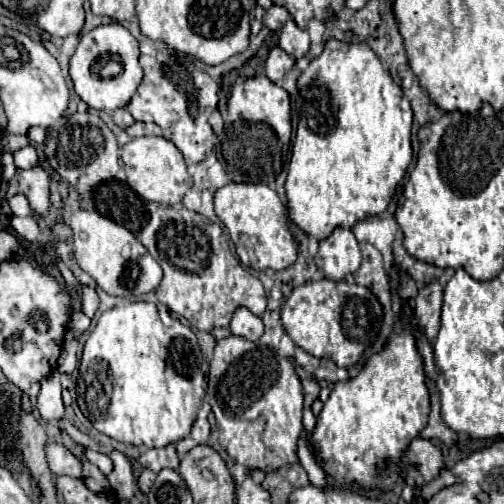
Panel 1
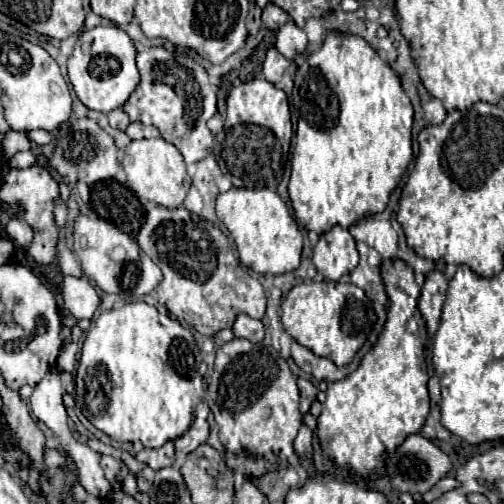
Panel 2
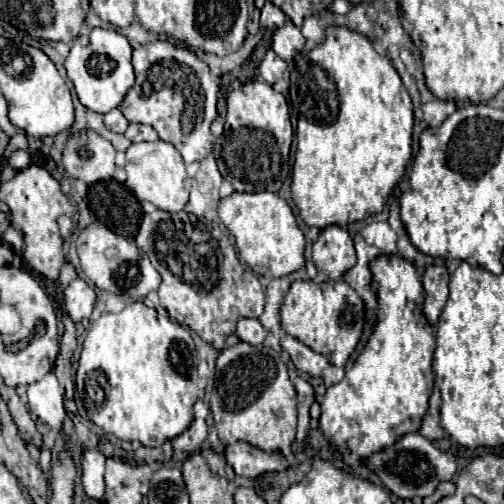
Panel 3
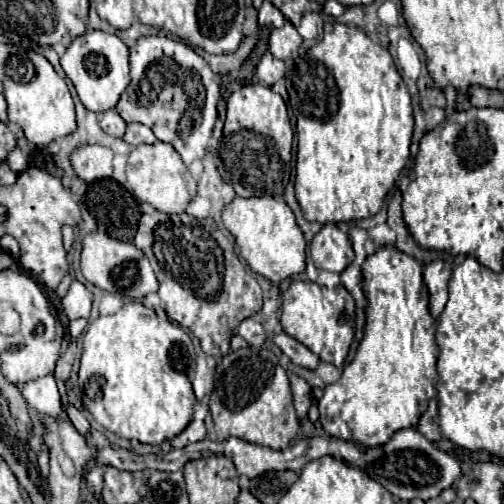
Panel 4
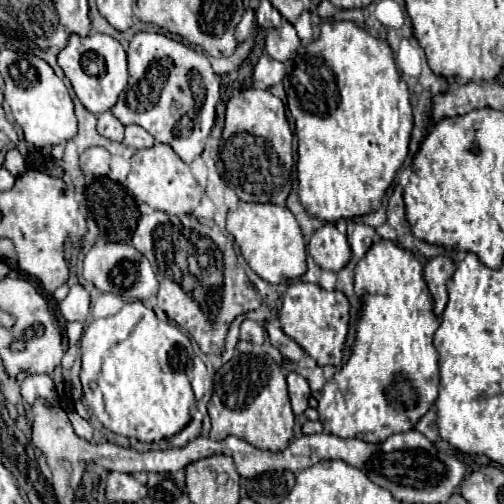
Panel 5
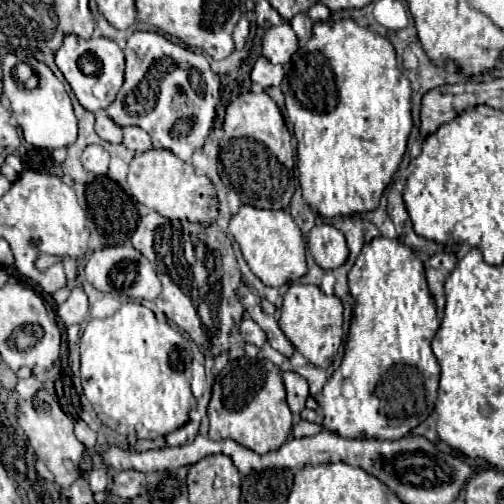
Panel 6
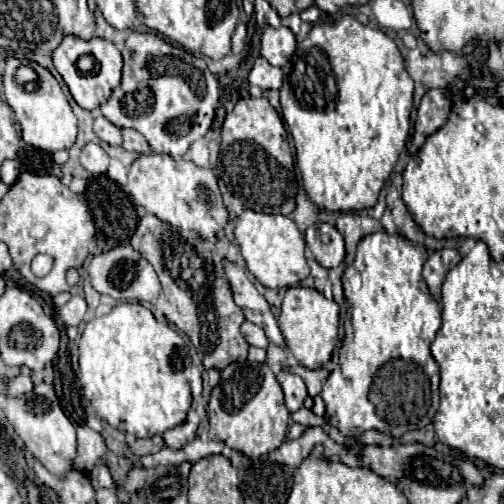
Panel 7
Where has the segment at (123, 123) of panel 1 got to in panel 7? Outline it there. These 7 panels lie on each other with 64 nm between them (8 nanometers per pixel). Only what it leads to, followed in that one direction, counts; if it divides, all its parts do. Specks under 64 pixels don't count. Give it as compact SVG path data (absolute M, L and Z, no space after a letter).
M102 114L94 120L94 134L100 140L112 144L112 146L120 146L122 144L122 132L120 132L120 128L116 128L112 122L108 122Z

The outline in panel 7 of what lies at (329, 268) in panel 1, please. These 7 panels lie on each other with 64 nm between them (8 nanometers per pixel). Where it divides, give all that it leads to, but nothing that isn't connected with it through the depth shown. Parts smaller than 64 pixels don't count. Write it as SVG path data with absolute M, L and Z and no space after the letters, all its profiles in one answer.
M318 222L306 230L304 238L320 266L334 268L344 260L344 238L332 224Z

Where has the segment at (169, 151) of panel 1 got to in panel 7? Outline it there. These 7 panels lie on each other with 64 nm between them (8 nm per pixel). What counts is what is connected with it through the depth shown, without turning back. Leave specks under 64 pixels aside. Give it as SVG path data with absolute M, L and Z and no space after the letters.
M140 154L128 170L128 192L148 214L154 214L172 226L194 230L208 242L218 242L220 232L228 224L228 210L222 202L214 174L210 176L206 168L200 168L190 160L174 160L168 154Z

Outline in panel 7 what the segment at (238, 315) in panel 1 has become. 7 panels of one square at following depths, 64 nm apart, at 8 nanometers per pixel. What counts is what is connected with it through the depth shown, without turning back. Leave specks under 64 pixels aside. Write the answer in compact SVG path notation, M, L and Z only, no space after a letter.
M244 322L242 324L242 336L246 338L246 342L250 344L250 346L258 346L258 348L268 348L268 344L270 344L270 340L266 338L266 334L264 334L264 330L262 328L258 328L256 324L252 324L252 322Z

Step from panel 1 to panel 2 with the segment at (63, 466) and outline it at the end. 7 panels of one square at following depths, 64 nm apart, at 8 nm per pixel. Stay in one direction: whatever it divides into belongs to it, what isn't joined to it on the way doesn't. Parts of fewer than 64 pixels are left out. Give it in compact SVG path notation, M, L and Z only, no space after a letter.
M46 448L46 452L44 452L44 462L48 468L50 466L66 466L66 458L62 454L58 454L58 450L50 450L50 448Z

